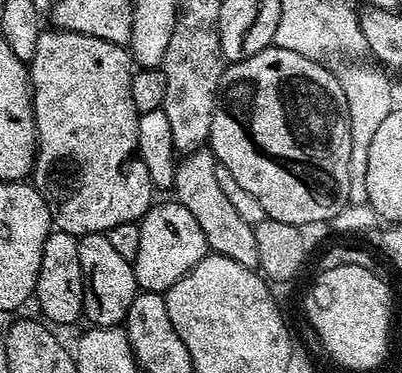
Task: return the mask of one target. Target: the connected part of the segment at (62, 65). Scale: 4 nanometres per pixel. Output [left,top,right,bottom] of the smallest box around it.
[31,29,155,235]

